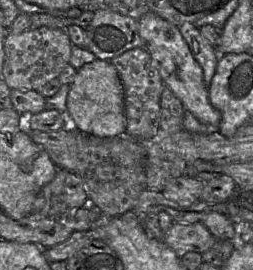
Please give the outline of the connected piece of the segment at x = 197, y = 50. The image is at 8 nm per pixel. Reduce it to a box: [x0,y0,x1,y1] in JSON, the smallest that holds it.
[178,22,220,87]

